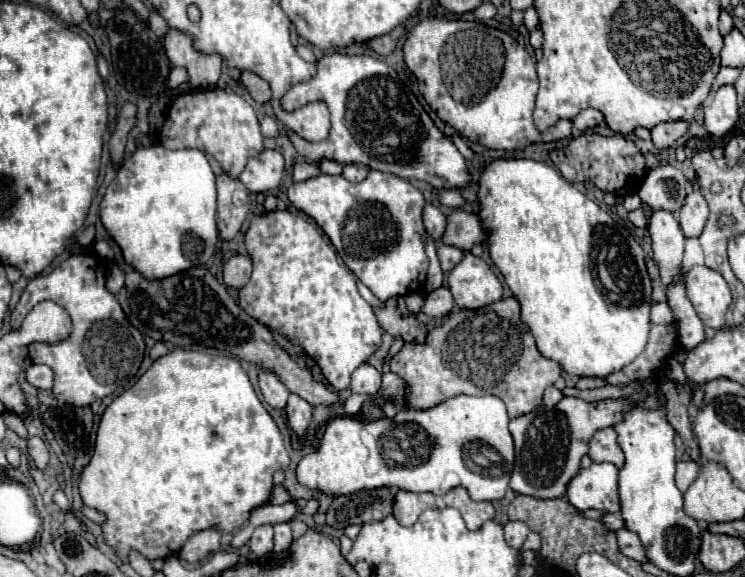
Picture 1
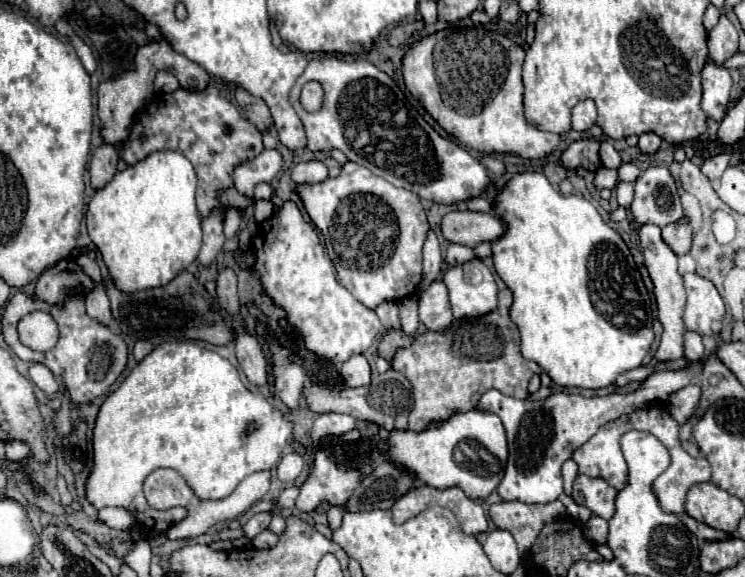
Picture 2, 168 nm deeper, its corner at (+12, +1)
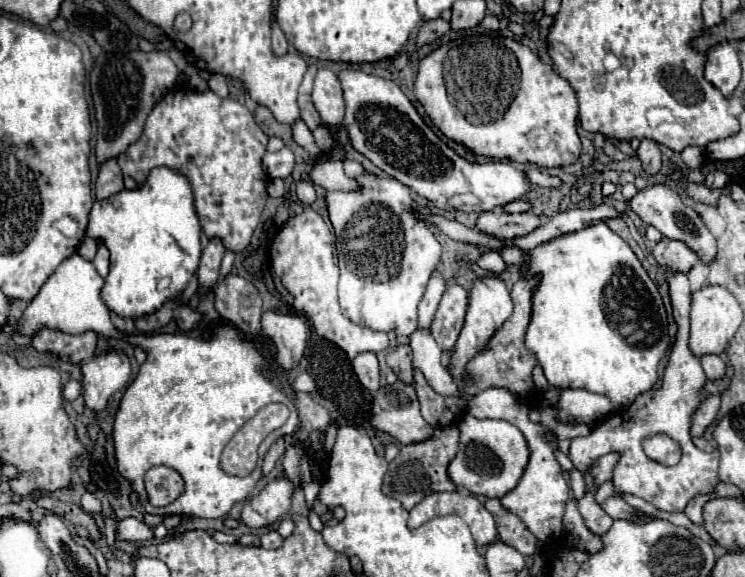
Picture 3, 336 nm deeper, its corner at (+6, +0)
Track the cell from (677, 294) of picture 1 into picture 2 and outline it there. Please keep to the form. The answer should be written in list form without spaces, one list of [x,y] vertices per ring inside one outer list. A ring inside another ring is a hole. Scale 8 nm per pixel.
[[[690,330],[684,332],[684,356],[688,360],[702,360],[706,356],[702,340],[700,340],[700,334],[690,332]]]

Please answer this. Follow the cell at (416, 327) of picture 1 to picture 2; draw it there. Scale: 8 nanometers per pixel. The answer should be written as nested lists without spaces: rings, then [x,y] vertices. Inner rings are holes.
[[[390,328],[384,332],[382,340],[380,340],[380,348],[378,348],[378,354],[386,360],[392,360],[394,352],[402,346],[410,346],[412,344],[412,338],[406,336],[402,330],[396,330],[396,328]]]

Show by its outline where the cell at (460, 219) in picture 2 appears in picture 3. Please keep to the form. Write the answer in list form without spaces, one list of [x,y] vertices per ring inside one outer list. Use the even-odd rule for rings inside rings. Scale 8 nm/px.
[[[486,211],[478,217],[476,227],[488,235],[494,235],[498,239],[514,239],[520,235],[532,233],[536,227],[540,227],[546,219],[542,215],[534,213],[518,213],[510,215],[504,211]]]

